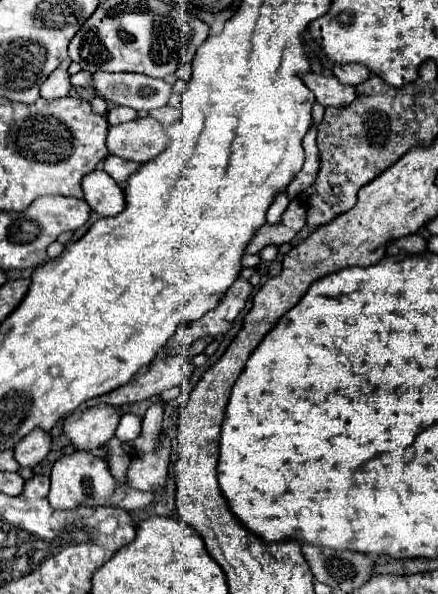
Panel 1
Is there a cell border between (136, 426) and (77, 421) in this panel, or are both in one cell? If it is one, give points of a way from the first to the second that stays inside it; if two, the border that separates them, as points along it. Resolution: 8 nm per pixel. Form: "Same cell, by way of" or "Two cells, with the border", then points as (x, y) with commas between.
Two cells, with the border (114, 437), (114, 432), (118, 427), (121, 415), (123, 415), (125, 411)

